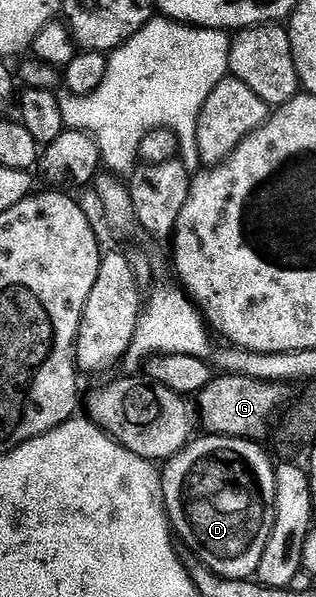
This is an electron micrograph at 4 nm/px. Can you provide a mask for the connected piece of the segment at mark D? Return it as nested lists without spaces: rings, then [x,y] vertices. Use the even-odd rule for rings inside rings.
[[[240,448],[208,452],[186,472],[180,486],[178,512],[168,517],[177,539],[181,543],[183,540],[189,551],[224,579],[251,579],[258,571],[260,558],[264,558],[268,500],[262,497],[258,472],[253,466],[252,458],[244,458],[244,450]]]

